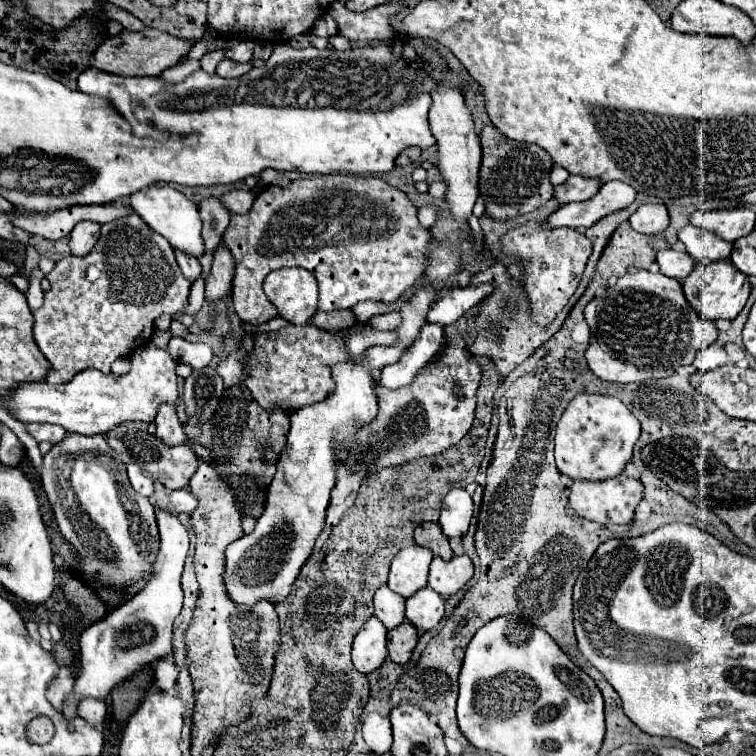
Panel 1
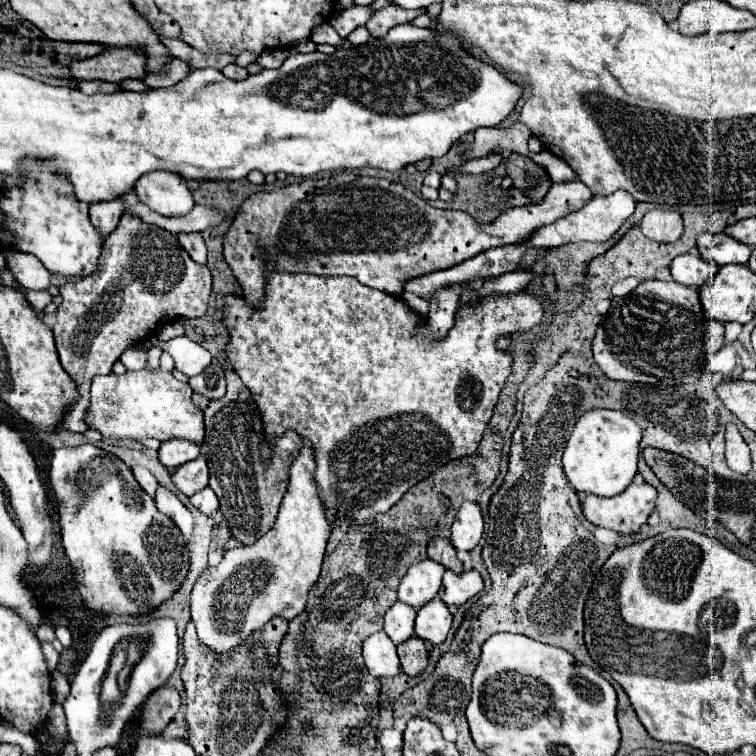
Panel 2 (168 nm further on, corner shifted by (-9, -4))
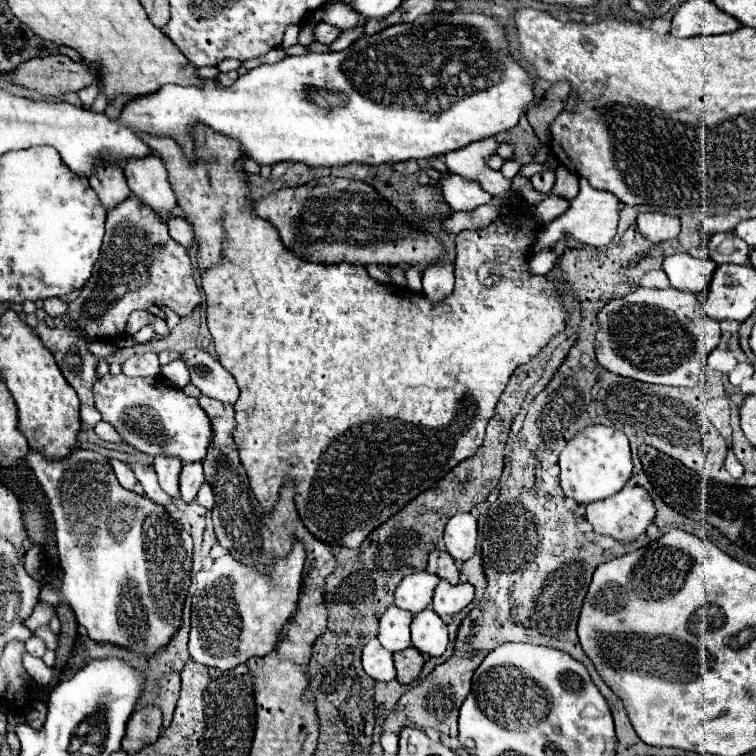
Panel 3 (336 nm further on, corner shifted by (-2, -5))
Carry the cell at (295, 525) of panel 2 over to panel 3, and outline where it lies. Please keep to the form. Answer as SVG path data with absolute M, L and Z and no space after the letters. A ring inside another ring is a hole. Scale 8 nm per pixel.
M295 541L293 551L285 559L267 567L265 573L241 565L229 553L217 559L211 571L199 571L197 591L191 599L191 659L207 667L229 671L251 657L265 657L273 649L281 627L297 609L303 563L305 549Z

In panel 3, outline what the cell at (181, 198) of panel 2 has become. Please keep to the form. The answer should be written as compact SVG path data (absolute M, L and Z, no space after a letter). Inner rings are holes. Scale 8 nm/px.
M157 155L141 157L125 163L125 177L129 189L157 213L169 213L177 207L173 189L167 179L167 169Z

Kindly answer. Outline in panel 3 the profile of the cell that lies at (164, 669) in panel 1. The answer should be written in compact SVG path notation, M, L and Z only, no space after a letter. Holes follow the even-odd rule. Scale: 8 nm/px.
M143 707L135 711L127 721L127 731L123 737L123 749L135 753L149 743L155 743L161 729L161 711L159 707Z

